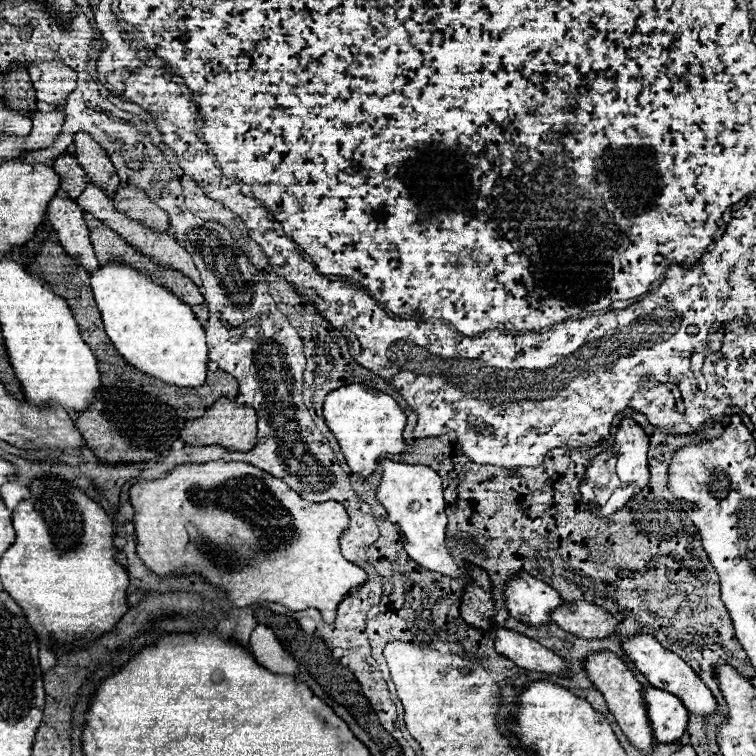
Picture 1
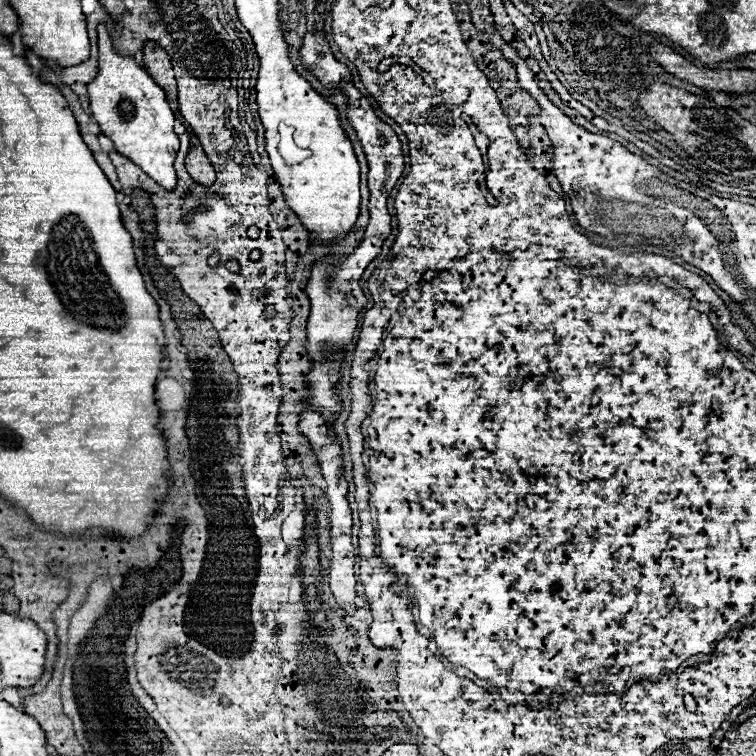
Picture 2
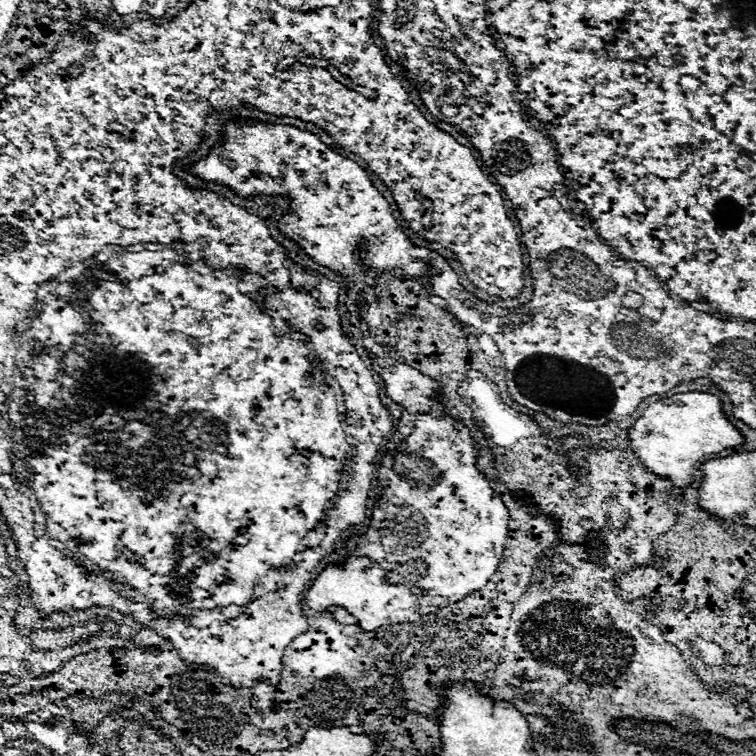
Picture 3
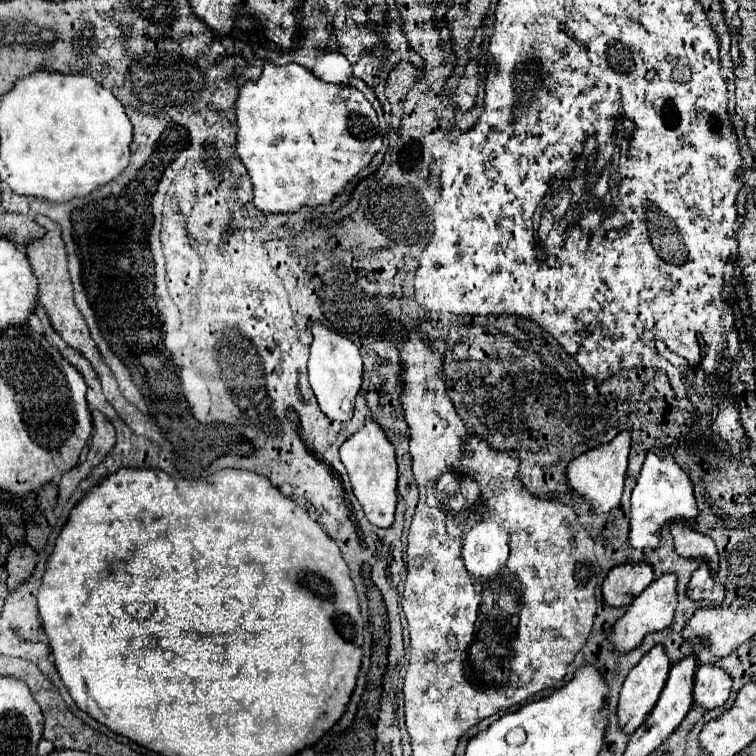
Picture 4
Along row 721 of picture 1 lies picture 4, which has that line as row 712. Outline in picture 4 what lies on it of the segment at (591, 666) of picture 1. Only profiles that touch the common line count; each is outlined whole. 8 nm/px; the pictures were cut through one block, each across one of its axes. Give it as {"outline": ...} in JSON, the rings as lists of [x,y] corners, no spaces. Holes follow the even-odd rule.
{"outline":[[[656,644],[626,676],[624,684],[622,684],[622,690],[620,690],[620,698],[618,698],[618,710],[616,710],[616,716],[618,716],[618,724],[620,724],[620,730],[624,734],[632,734],[644,720],[646,716],[650,714],[650,710],[654,708],[664,684],[666,684],[666,678],[668,678],[668,672],[670,672],[670,660],[664,652],[664,646]]]}

